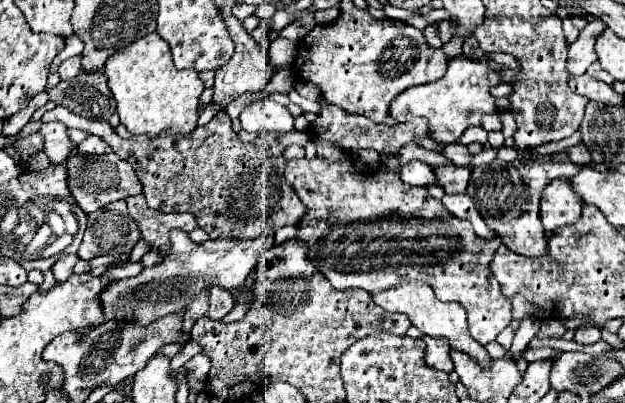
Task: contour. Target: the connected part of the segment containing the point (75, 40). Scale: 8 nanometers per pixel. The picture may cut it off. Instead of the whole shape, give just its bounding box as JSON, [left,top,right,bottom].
[49,34,84,73]

